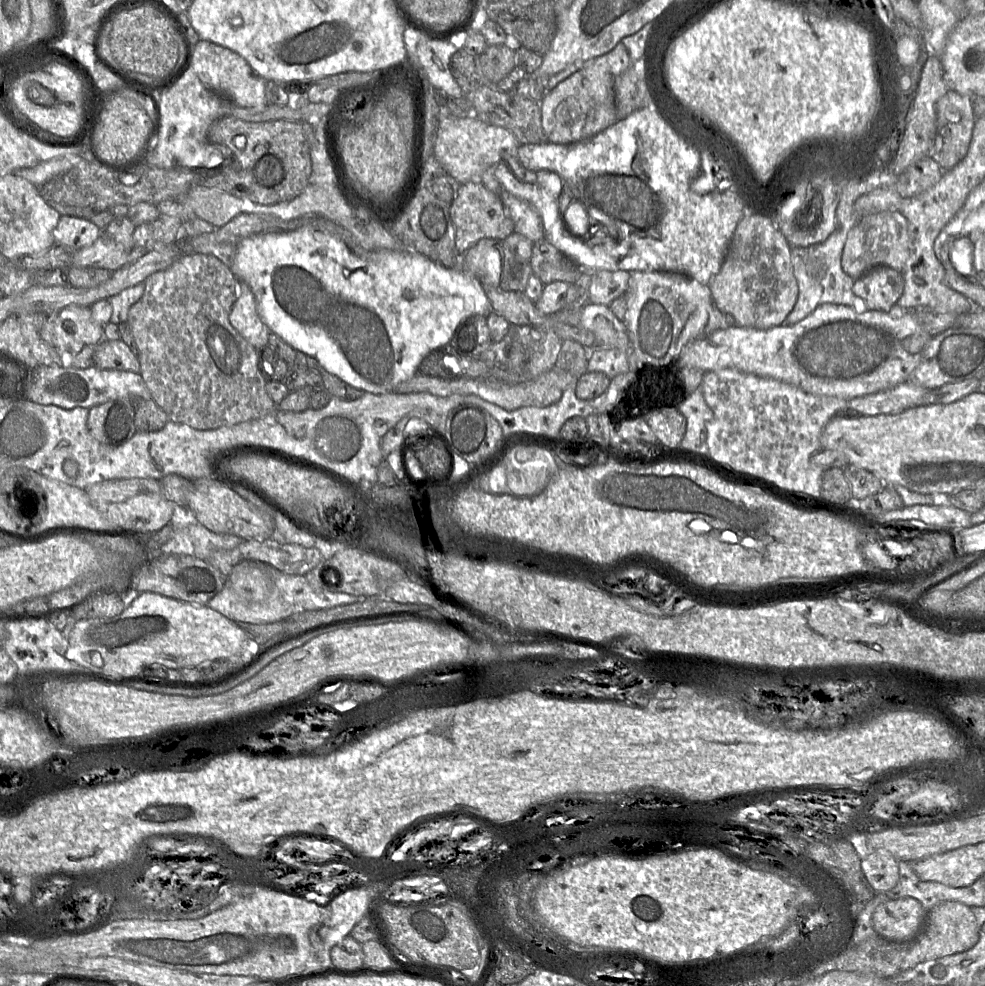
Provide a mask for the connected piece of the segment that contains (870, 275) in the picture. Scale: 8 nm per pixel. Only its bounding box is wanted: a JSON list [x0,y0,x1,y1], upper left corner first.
[852,266,903,312]

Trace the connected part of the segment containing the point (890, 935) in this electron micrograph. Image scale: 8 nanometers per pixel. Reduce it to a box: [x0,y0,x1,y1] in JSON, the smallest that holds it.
[872,899,928,942]

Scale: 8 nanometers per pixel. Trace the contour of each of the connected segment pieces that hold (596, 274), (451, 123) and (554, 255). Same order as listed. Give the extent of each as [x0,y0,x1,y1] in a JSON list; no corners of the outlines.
[[589,270,631,306],[434,115,520,185],[530,238,583,285]]

